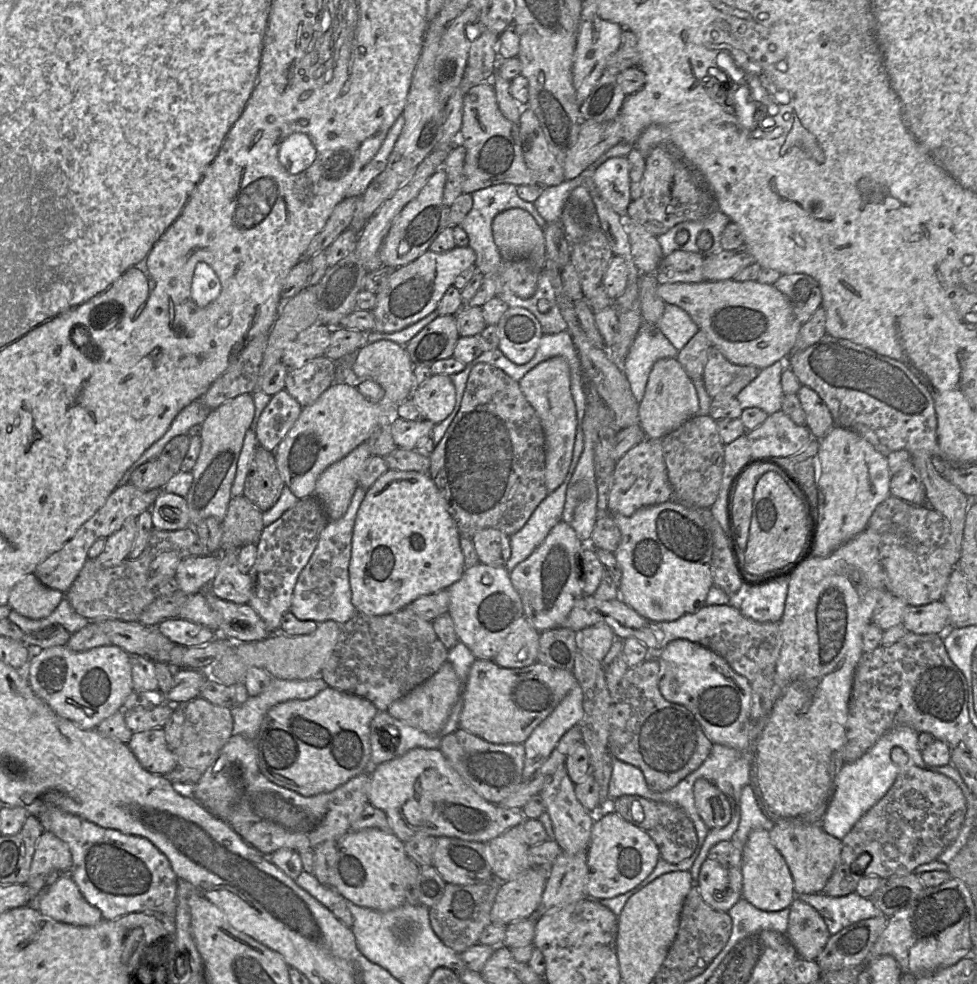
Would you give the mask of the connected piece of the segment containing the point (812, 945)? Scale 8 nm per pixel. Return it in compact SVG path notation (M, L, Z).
M798 898L794 899L789 908L786 935L799 958L815 960L831 935L827 925L817 910Z

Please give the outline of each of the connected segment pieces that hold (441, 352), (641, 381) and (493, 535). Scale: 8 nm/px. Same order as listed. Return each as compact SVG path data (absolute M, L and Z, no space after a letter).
M455 315L438 316L405 348L415 366L431 367L437 361L452 357L459 337Z
M642 323L622 365L639 404L654 363L662 358L676 358L678 352L656 325Z
M485 528L471 537L478 559L493 567L505 567L511 555L509 536L495 528Z

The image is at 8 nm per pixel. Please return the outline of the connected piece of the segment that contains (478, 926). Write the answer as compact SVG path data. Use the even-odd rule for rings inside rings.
M496 879L471 885L446 884L440 901L430 908L430 924L438 938L456 953L478 944L482 931L491 924L490 912L502 882Z

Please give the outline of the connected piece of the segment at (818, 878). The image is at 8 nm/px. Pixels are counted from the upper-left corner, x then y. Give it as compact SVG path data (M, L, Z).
M772 825L769 837L784 858L794 882L796 895L822 893L840 857L842 841L827 834L821 825Z

